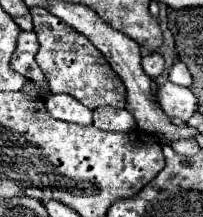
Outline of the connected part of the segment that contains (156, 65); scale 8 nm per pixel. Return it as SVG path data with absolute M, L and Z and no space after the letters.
M150 52L150 54L142 56L142 68L144 68L144 72L146 72L150 78L160 76L162 70L164 70L164 58L162 58L162 54Z

